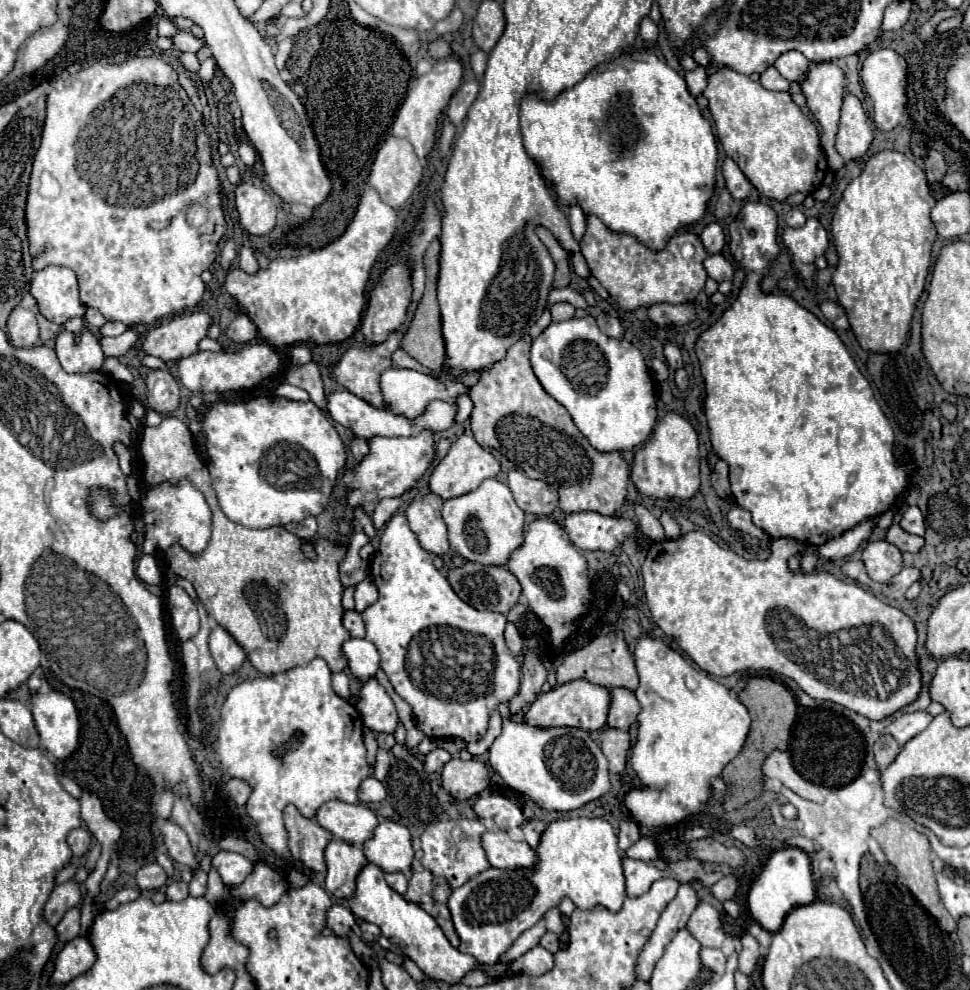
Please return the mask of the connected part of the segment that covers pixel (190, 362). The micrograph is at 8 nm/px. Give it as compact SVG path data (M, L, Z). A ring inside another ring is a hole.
M256 342L246 344L240 352L234 354L216 354L216 352L196 352L188 358L178 360L180 382L190 392L230 392L230 390L250 390L264 378L278 372L278 354L272 346Z

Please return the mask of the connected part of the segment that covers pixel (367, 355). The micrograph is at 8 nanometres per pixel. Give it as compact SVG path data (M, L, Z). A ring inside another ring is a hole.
M396 330L392 332L392 336L384 342L384 344L376 344L372 348L368 348L368 344L356 344L352 346L350 350L344 352L344 356L340 358L340 362L336 364L332 376L338 384L342 384L346 390L350 390L352 394L356 394L358 398L366 400L368 404L376 406L376 408L388 408L384 396L382 396L382 390L380 390L380 376L384 370L392 368L392 354L400 348L400 342L404 338L406 330Z

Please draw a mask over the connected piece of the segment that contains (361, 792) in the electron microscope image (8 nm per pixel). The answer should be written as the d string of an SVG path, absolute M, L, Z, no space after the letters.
M368 776L358 788L358 798L360 802L380 802L386 798L386 788L380 780L376 780L374 776Z

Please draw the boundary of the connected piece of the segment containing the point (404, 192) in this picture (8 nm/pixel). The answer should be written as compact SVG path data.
M390 136L382 142L382 146L376 154L368 182L388 206L392 206L396 212L400 212L406 206L406 202L410 200L416 186L420 184L422 172L424 172L422 164L420 164L418 156L412 152L412 144L408 144L408 140L400 140L396 136Z

